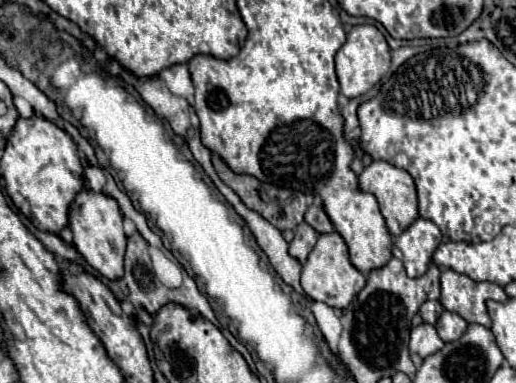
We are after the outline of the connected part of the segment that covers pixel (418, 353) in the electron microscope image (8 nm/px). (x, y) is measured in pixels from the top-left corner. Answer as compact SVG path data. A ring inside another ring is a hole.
M422 323L422 325L414 327L412 333L410 333L410 343L408 343L412 363L414 363L416 367L420 367L422 361L424 361L428 355L440 351L442 345L444 345L444 341L438 337L434 325Z

